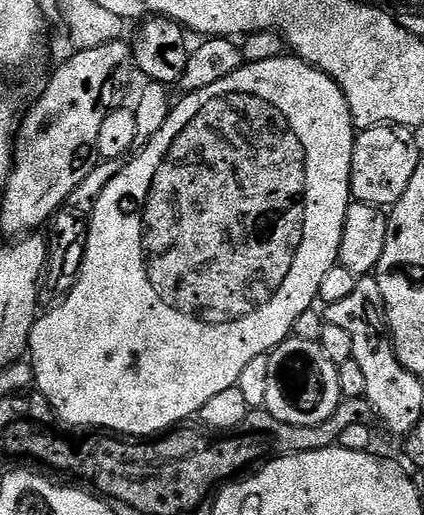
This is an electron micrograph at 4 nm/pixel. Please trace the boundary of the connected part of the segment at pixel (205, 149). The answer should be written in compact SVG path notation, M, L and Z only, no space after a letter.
M289 57L247 61L236 72L224 76L224 80L216 80L209 88L189 91L179 102L177 99L168 120L164 120L164 128L160 128L160 132L141 147L142 151L139 149L123 165L104 192L100 192L84 239L86 254L78 281L60 304L47 309L35 321L28 347L37 393L44 395L67 426L97 426L99 430L113 430L119 436L135 438L149 438L169 431L185 423L182 422L185 418L201 415L204 404L208 404L212 396L236 386L245 366L291 337L296 320L318 302L320 280L324 280L328 268L339 265L344 216L352 201L350 173L356 127L342 89L324 71L302 58Z

